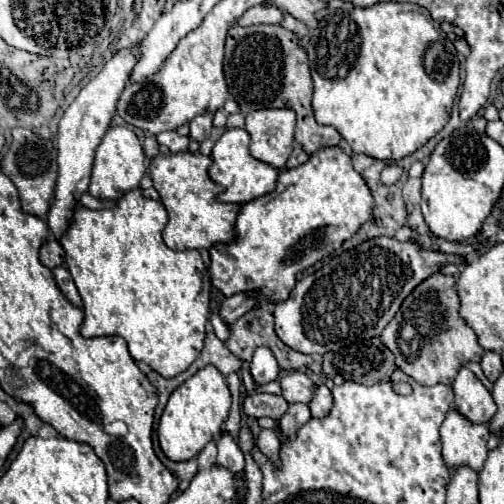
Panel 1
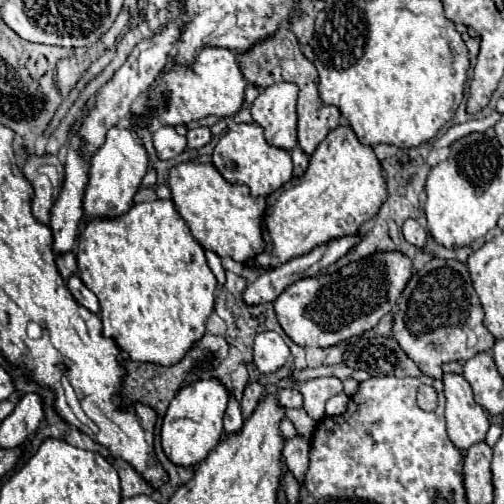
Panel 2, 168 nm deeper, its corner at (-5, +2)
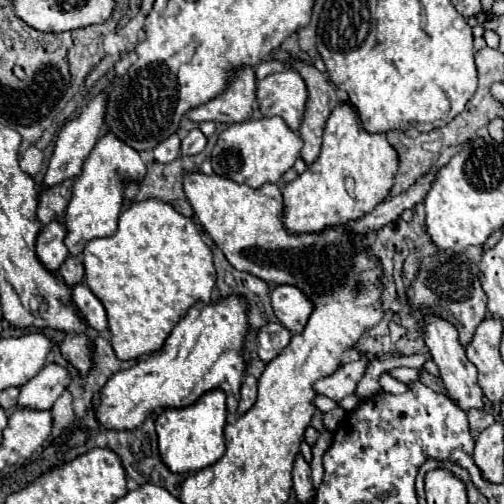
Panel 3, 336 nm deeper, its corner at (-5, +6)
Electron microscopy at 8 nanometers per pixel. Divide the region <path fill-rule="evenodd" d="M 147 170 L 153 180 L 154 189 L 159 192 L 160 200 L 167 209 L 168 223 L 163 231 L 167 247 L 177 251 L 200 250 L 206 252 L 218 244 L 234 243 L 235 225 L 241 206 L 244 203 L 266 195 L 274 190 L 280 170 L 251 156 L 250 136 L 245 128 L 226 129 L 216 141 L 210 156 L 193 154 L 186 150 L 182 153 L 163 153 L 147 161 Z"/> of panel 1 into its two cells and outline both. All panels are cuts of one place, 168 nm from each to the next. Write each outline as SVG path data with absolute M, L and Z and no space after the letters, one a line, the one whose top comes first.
M245 128L226 129L216 141L210 157L213 164L209 169L209 176L214 183L225 188L225 191L218 198L222 203L236 203L243 206L244 203L250 203L270 193L277 185L281 171L277 167L251 156L250 136Z
M188 150L182 153L161 152L159 156L147 161L147 170L153 180L152 187L159 192L169 216L162 236L170 249L206 252L215 245L235 242L235 225L242 205L218 200L225 188L214 183L209 176L212 164L210 156L193 154Z

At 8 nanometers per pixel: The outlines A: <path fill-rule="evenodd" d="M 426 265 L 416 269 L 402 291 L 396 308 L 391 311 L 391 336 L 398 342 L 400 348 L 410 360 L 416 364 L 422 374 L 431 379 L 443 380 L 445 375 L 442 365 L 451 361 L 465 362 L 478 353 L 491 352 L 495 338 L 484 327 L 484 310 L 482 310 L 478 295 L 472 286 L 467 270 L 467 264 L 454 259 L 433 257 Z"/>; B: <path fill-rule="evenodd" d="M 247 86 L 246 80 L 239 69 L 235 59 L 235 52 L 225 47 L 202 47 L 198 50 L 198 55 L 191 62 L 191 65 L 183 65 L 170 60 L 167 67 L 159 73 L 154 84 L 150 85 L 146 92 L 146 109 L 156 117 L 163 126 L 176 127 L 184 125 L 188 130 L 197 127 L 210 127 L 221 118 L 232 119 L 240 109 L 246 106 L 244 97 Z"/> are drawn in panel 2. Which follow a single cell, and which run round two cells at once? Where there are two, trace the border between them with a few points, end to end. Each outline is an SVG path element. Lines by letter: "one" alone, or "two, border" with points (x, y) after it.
A: one
B: one

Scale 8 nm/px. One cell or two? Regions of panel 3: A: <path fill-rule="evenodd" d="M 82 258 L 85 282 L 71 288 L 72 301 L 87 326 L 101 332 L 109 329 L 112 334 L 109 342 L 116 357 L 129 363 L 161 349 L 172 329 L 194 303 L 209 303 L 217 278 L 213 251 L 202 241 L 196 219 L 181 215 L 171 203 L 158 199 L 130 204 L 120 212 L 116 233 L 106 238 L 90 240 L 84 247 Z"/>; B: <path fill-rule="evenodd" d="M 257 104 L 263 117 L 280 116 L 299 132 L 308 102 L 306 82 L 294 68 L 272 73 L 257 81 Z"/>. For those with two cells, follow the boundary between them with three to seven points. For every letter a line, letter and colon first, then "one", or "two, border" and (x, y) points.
A: two, border (84, 282), (101, 302), (106, 313), (108, 328)
B: one

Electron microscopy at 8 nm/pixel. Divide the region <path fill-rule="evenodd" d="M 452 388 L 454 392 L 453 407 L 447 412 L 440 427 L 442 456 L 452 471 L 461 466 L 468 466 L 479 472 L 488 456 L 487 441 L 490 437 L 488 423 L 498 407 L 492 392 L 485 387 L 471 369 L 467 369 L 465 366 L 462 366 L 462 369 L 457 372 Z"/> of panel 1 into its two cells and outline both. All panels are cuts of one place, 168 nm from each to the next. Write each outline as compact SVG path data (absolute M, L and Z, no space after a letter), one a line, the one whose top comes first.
M462 366L457 372L454 383L453 407L474 424L488 424L497 411L492 392L478 379L477 375Z
M452 407L440 427L442 456L452 469L468 466L481 471L488 456L488 424L474 424Z

